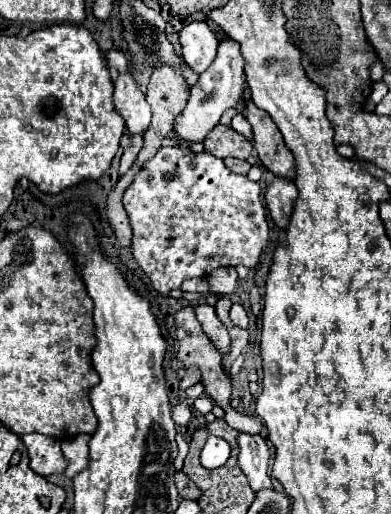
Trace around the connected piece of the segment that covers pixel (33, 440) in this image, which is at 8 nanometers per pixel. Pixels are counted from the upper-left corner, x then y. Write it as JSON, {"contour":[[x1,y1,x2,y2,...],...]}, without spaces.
{"contour":[[29,433,21,439,29,449,29,465,35,473,47,477,65,471,65,455,61,453,61,441,41,433]]}

